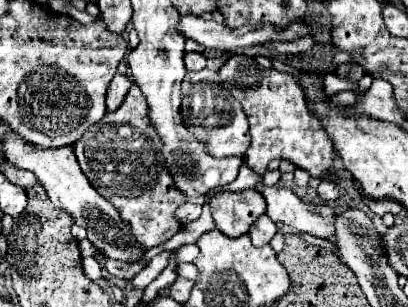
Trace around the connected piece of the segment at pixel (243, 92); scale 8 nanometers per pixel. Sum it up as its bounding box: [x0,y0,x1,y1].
[218,54,334,176]

